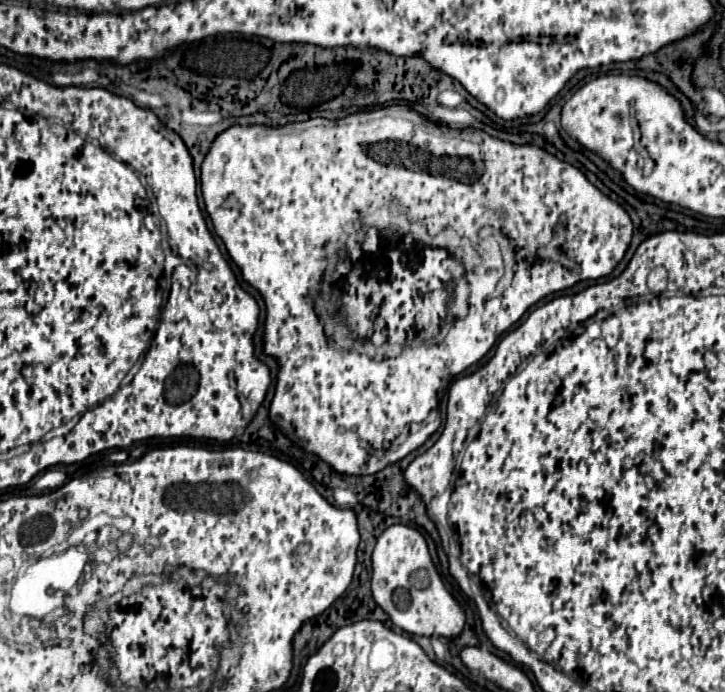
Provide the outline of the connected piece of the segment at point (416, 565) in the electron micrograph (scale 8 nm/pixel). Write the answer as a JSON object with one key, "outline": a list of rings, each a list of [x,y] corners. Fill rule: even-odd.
{"outline":[[[387,527],[373,549],[371,591],[375,603],[389,615],[393,625],[411,635],[455,639],[465,629],[465,611],[445,589],[427,549],[427,541],[415,527]]]}

